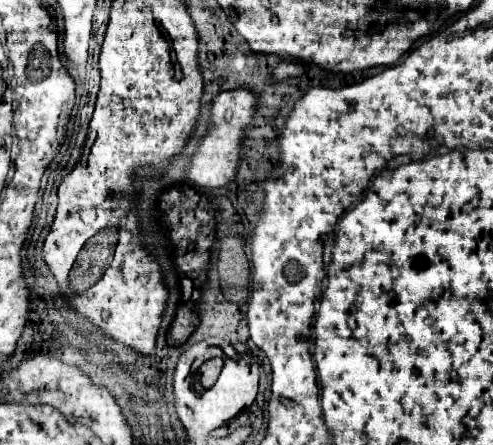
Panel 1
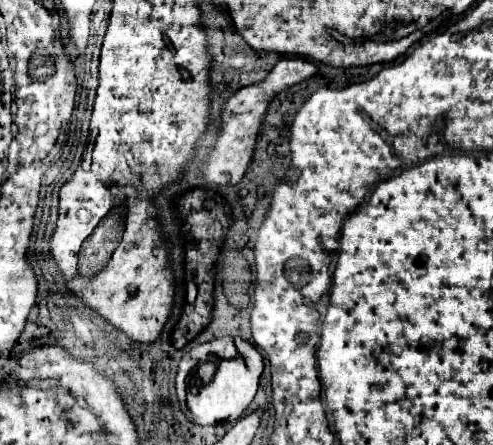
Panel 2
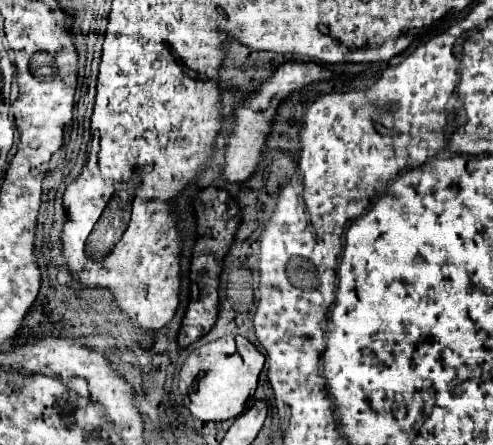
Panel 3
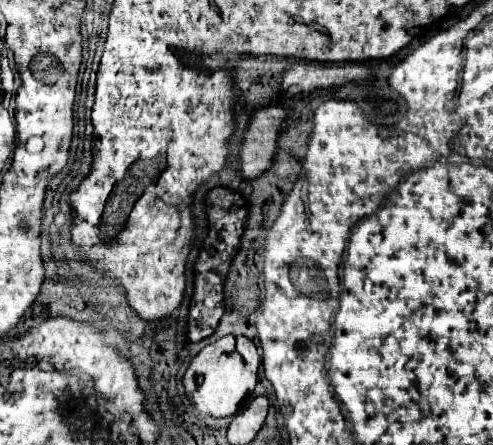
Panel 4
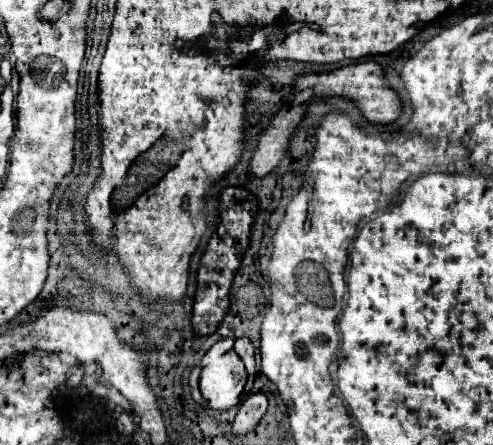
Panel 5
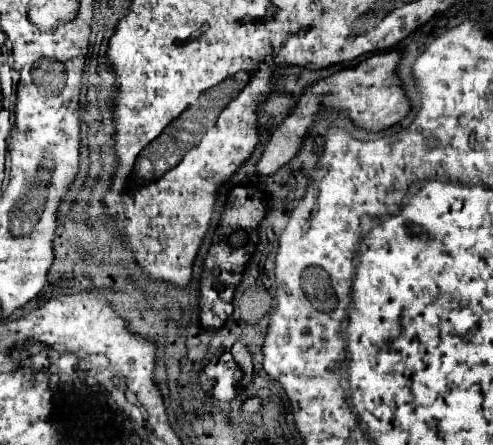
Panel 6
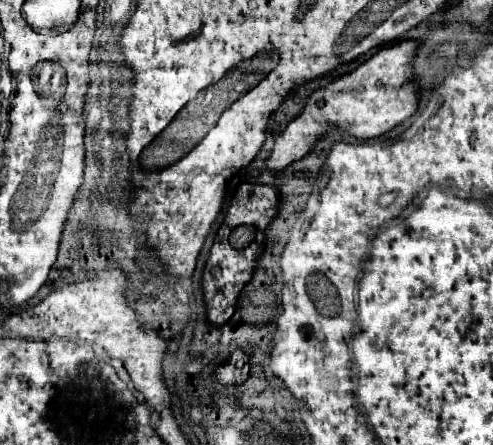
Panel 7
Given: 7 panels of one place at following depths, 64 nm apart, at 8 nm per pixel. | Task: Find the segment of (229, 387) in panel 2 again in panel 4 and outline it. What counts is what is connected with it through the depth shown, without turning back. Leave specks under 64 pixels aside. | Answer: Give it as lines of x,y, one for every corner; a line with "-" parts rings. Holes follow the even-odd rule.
238,352
220,354
210,360
202,360
202,356
196,356
186,370
184,388
188,400
198,412
212,418
226,418
234,416
242,408
244,398
250,392
250,372
246,370
246,364

